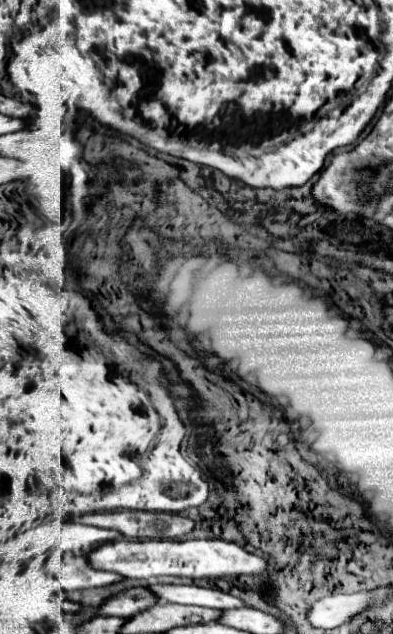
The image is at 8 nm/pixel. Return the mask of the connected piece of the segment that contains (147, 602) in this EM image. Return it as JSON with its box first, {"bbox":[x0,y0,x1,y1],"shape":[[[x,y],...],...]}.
{"bbox":[99,588,159,618],"shape":[[[129,588],[115,596],[111,596],[103,608],[99,610],[101,616],[121,616],[121,618],[133,618],[135,614],[155,606],[159,600],[151,594],[149,588]]]}

